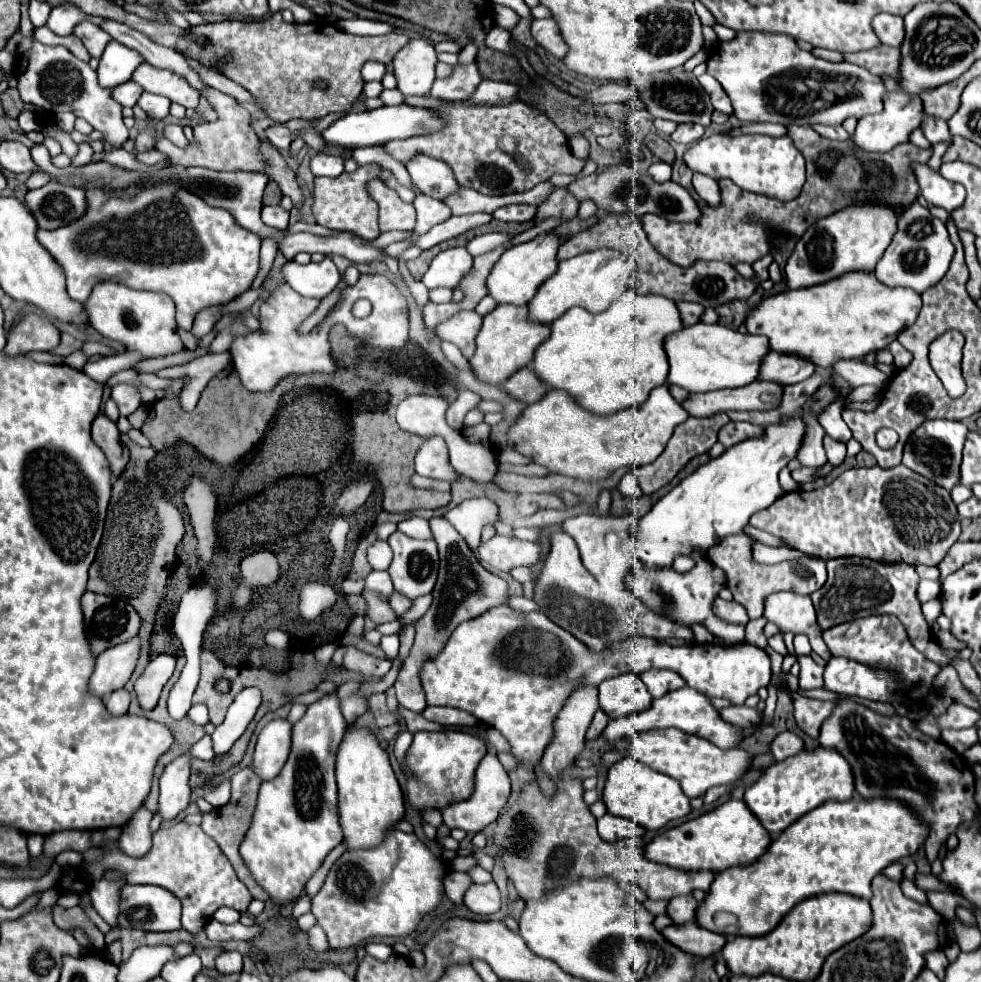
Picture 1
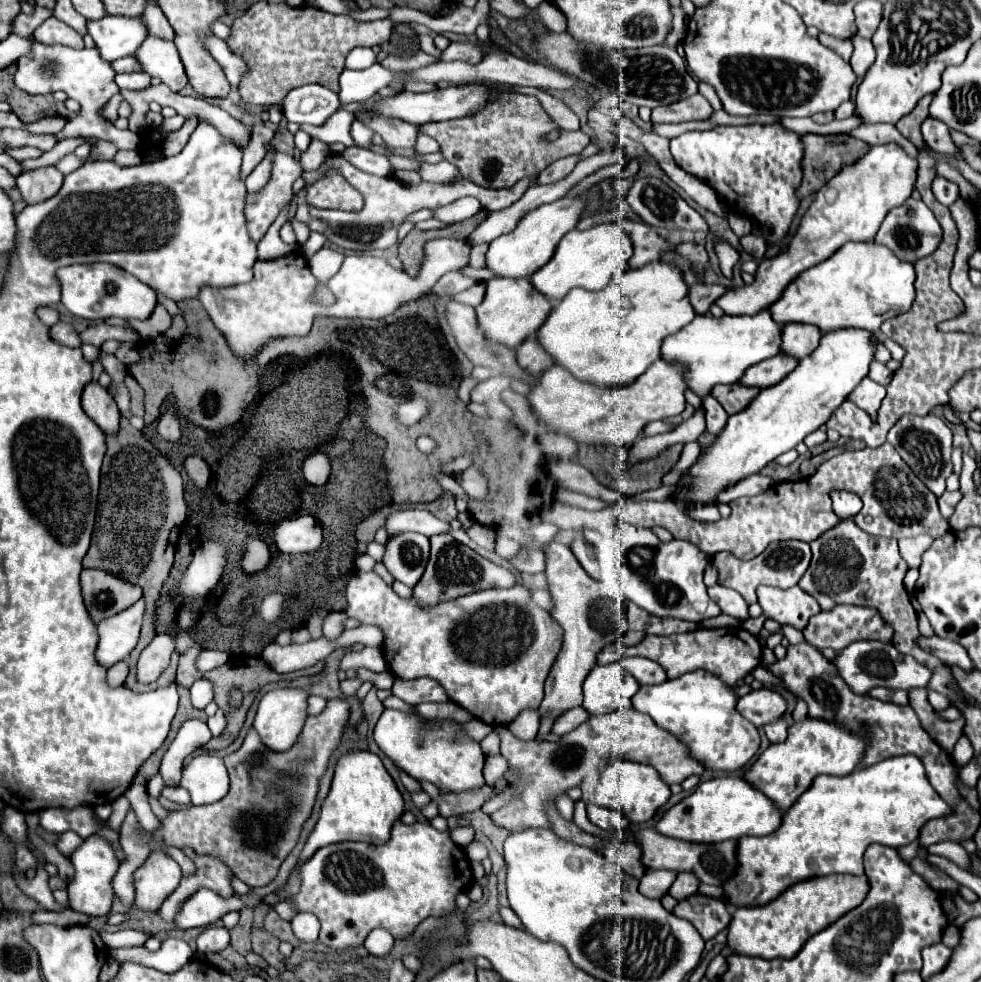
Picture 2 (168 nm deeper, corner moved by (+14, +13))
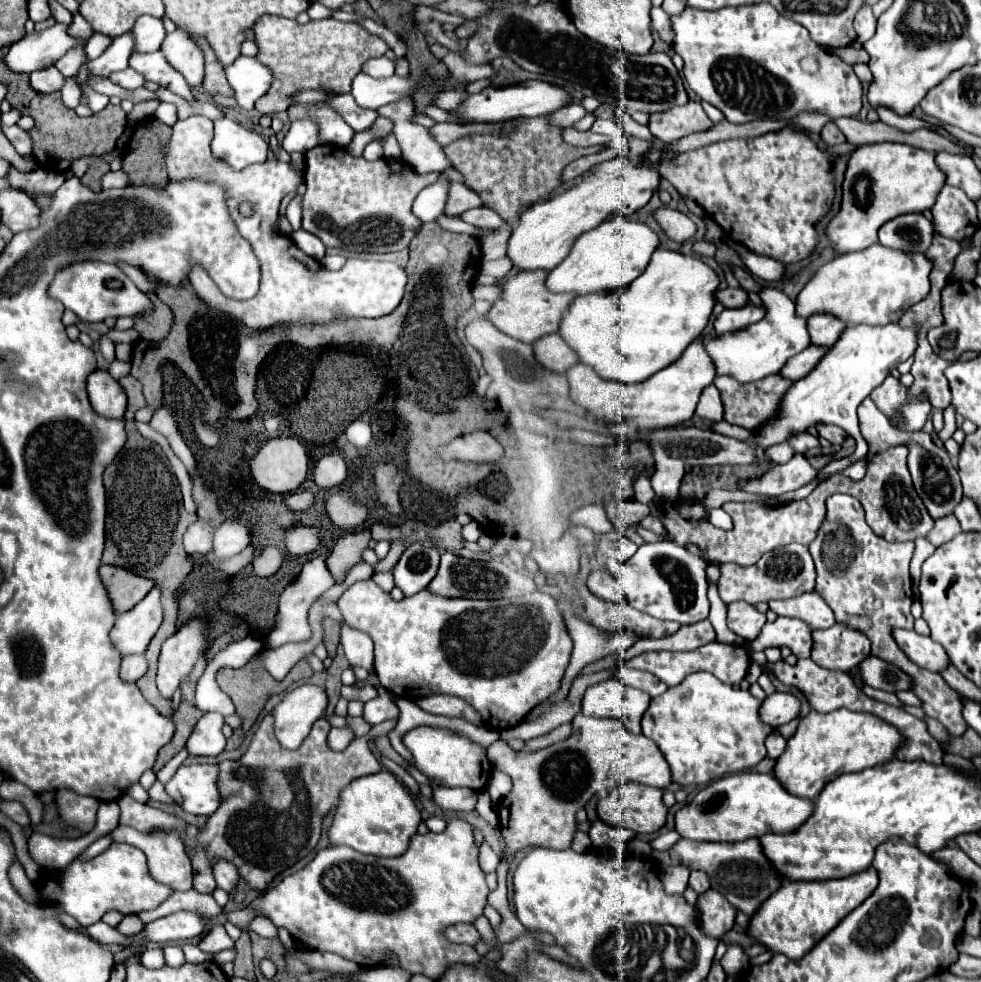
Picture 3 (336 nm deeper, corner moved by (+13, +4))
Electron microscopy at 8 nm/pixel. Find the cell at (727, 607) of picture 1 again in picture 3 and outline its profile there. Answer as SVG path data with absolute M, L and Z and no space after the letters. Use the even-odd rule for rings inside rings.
M735 601L727 605L727 625L743 639L755 639L765 625L765 615L745 601Z

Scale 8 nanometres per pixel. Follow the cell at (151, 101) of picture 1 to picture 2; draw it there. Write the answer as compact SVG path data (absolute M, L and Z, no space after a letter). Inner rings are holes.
M146 72L116 74L116 84L120 88L128 88L128 90L142 90L142 88L150 86L150 76L146 76Z

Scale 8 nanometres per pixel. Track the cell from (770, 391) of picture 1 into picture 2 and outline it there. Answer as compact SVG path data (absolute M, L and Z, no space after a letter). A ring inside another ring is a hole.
M778 354L770 360L764 360L762 364L756 364L746 372L746 376L740 380L746 386L758 386L758 388L768 388L786 378L794 368L798 366L798 358L788 356L788 354Z

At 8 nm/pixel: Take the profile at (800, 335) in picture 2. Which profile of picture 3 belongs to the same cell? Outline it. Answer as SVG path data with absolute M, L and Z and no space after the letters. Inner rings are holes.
M823 313L807 319L807 331L809 331L811 343L819 347L831 347L839 339L843 329L845 329L843 321L835 317L827 317Z

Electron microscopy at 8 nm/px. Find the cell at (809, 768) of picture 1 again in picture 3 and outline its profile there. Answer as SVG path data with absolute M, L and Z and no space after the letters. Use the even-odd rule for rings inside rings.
M837 709L831 713L811 711L799 721L795 735L787 741L785 753L775 761L773 777L791 795L815 801L821 789L839 775L859 773L893 759L899 741L899 731L875 715L853 713L849 709Z

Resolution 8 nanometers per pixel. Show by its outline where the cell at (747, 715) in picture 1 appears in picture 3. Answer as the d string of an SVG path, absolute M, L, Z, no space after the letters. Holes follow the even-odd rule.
M773 693L767 695L759 707L759 717L763 723L775 727L781 727L789 723L791 719L799 717L799 701L789 693Z

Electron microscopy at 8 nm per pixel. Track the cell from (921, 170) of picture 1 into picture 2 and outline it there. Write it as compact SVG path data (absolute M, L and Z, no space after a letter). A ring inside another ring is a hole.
M936 176L936 178L934 178L932 192L934 192L936 200L938 200L940 204L944 204L944 206L952 206L952 204L958 200L958 196L960 196L958 186L956 186L954 182L942 178L942 176Z

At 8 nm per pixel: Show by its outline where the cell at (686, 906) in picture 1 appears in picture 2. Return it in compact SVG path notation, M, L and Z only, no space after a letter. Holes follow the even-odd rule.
M680 872L678 878L676 878L676 882L670 888L670 894L676 900L684 900L686 896L694 894L698 890L698 886L700 886L700 880L692 872Z

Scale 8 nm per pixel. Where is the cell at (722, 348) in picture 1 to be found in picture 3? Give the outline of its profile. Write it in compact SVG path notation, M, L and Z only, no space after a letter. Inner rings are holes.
M763 287L761 295L765 295L765 307L767 307L765 319L749 325L747 329L705 339L699 337L703 347L707 347L707 353L717 369L717 377L721 375L735 377L735 381L739 383L761 381L767 375L779 373L779 369L785 365L789 357L809 347L809 333L805 327L805 319L795 315L795 303L783 291L777 291L773 287Z

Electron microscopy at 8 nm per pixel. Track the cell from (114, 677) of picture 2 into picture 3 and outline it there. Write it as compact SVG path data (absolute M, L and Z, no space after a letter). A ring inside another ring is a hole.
M129 655L123 657L121 661L121 669L119 669L119 677L127 683L135 683L137 679L141 679L147 671L147 661L145 655Z

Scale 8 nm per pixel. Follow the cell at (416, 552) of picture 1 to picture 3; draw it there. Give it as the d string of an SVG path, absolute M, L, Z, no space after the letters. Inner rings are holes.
M413 543L411 547L405 549L401 559L393 567L395 585L405 595L415 595L429 585L429 581L437 573L437 567L439 567L439 549L435 549L433 545Z

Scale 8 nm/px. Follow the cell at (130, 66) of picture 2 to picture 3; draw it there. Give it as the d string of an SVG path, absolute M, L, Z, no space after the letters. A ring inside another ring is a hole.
M155 51L155 53L135 53L129 61L129 67L133 67L137 73L141 73L147 81L155 81L161 87L185 97L188 102L194 102L191 95L189 85L185 83L185 79L165 61L163 53Z

